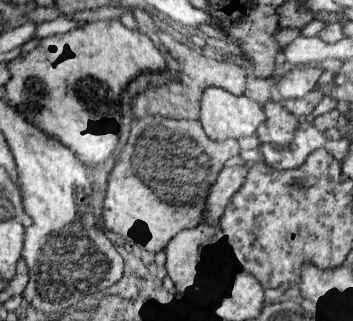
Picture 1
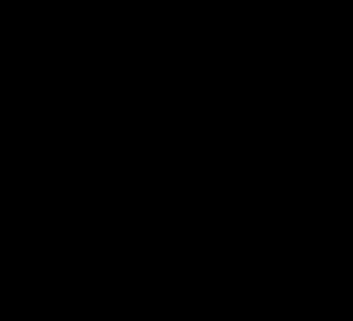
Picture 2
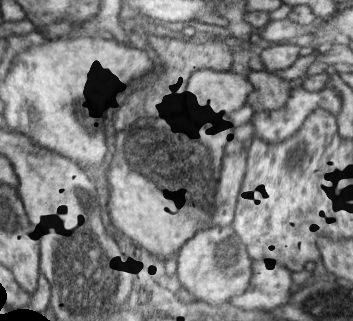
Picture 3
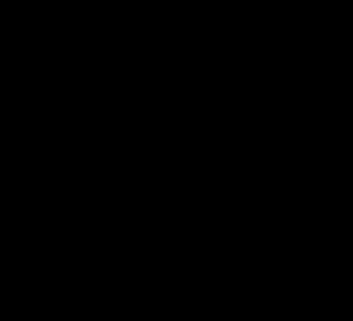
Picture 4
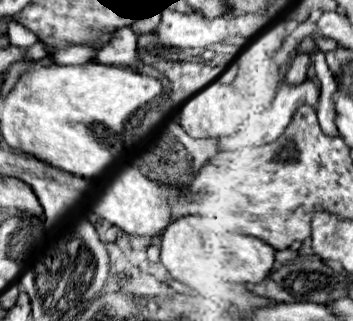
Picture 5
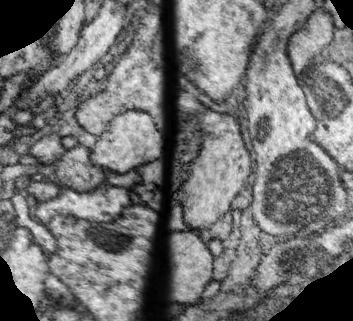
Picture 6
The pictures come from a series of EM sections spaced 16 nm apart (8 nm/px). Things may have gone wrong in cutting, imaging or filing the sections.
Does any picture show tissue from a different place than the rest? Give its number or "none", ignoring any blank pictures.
none

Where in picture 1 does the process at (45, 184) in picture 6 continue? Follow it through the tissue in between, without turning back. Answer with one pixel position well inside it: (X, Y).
(325, 122)

